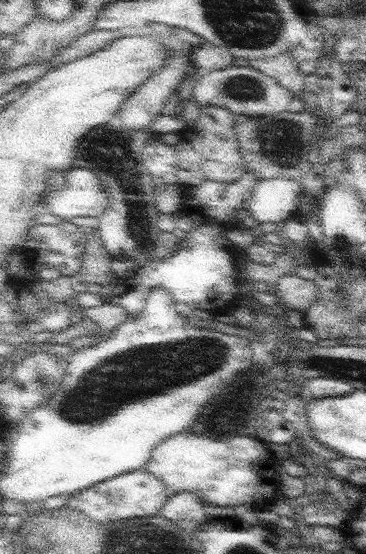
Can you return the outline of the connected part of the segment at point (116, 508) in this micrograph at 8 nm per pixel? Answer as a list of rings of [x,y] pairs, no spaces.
[[[145,467],[115,476],[102,483],[97,483],[95,488],[86,488],[67,499],[65,505],[84,512],[89,518],[101,524],[111,524],[120,520],[133,519],[135,516],[155,516],[162,512],[162,508],[169,500],[170,491],[167,485]]]

